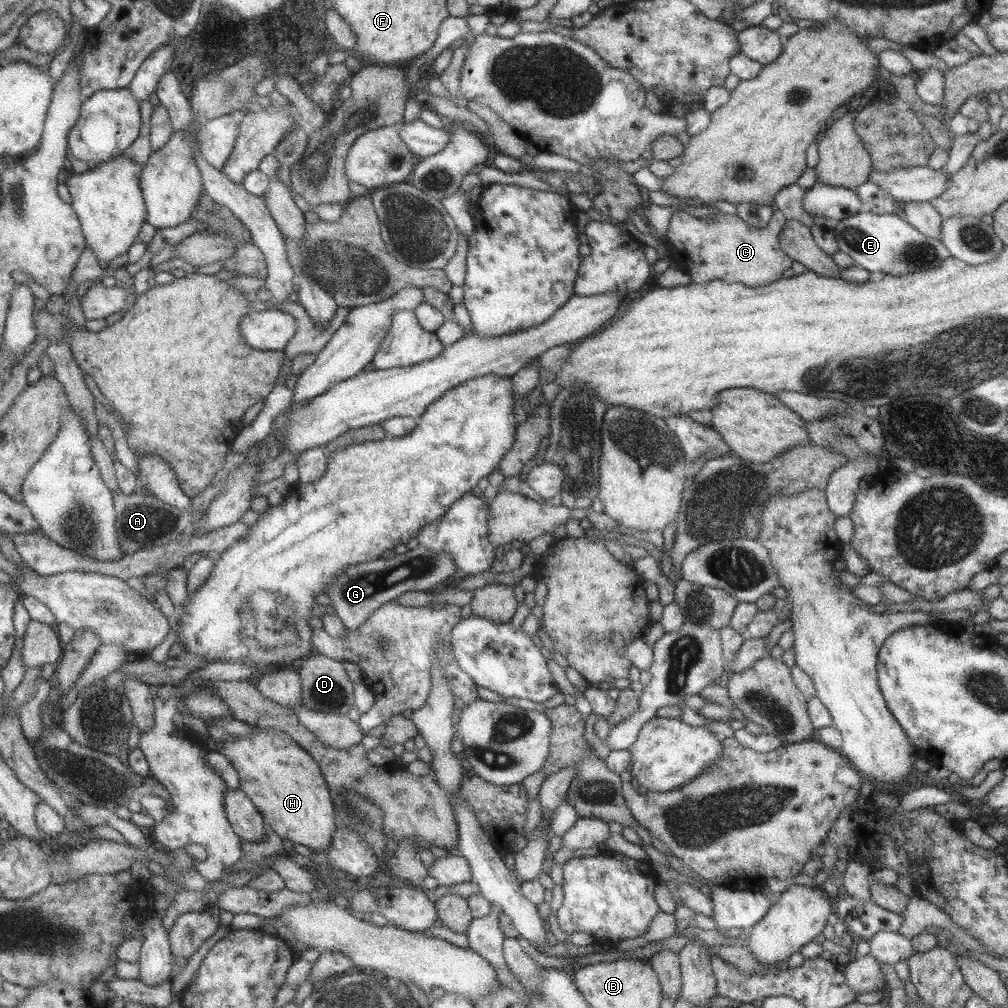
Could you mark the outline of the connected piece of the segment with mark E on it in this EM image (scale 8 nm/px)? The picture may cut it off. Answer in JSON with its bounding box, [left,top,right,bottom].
[834,209,951,277]

